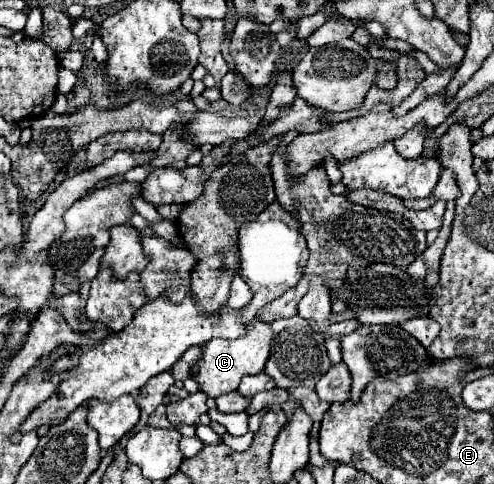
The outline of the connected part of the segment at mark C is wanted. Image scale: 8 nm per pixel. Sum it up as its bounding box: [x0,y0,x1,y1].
[195,321,273,397]

